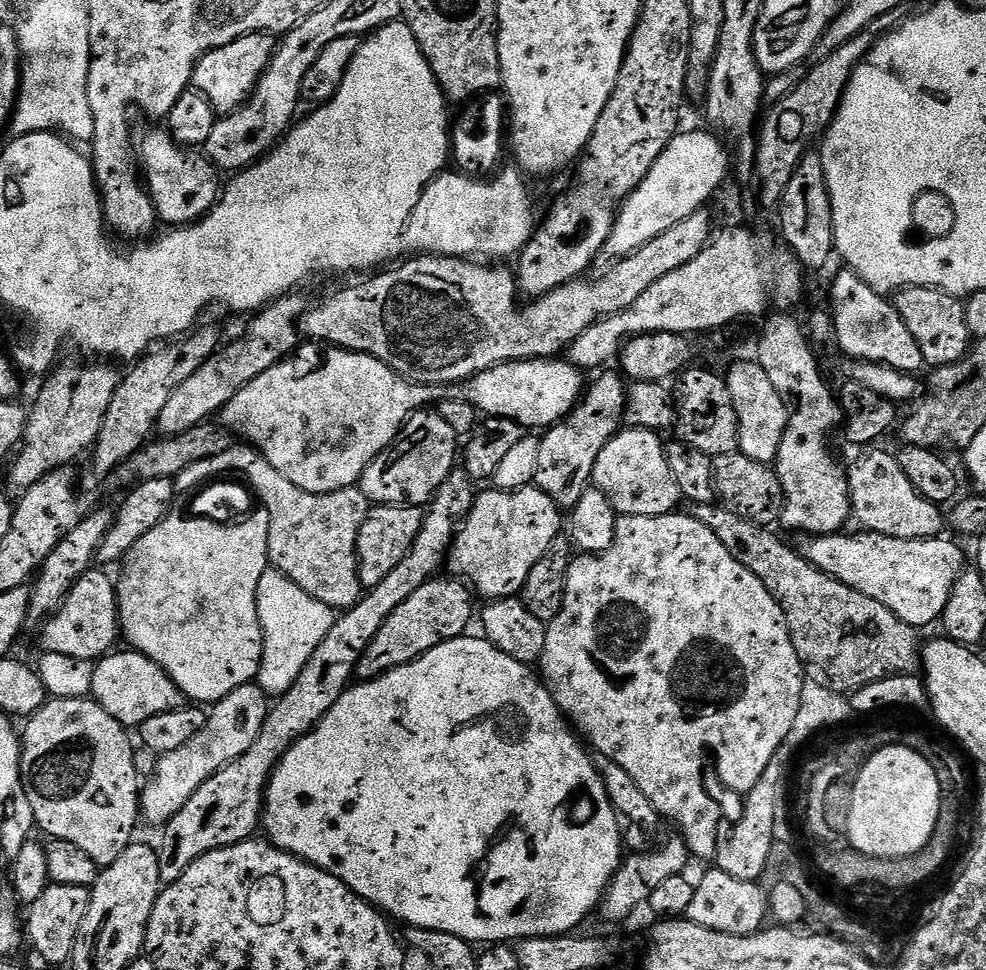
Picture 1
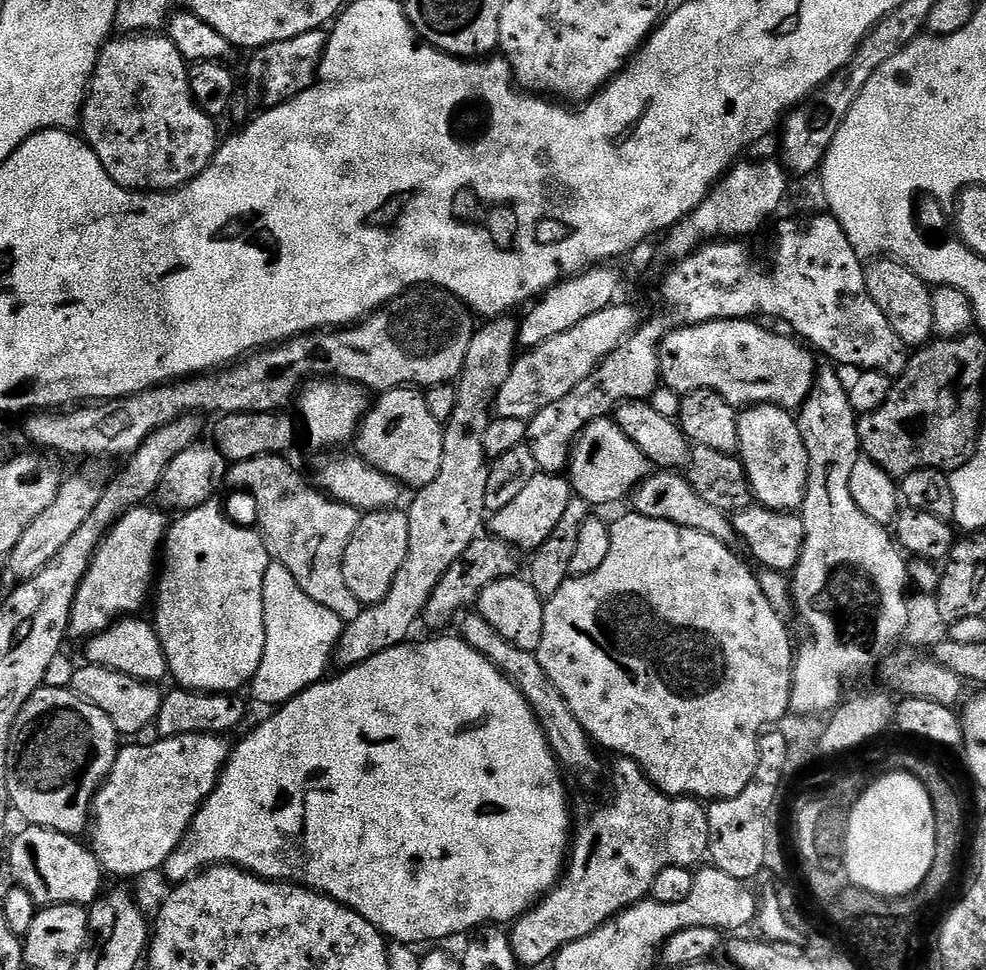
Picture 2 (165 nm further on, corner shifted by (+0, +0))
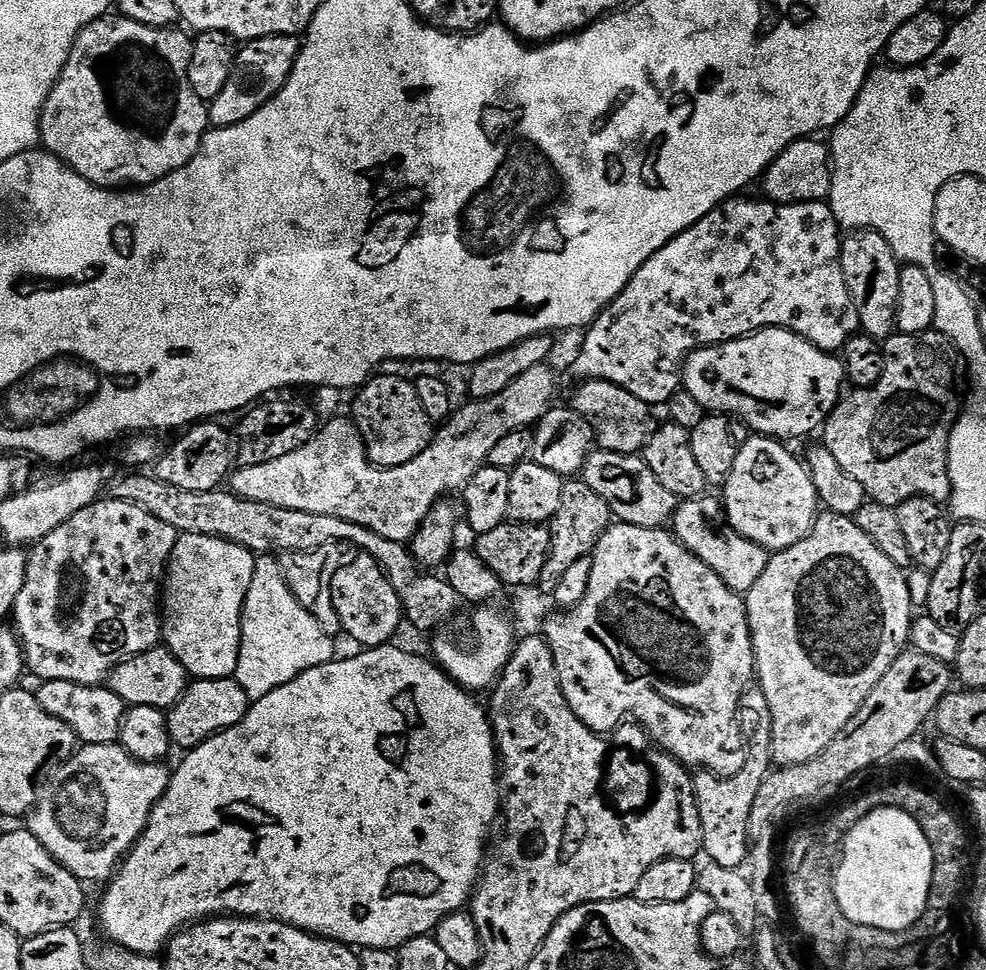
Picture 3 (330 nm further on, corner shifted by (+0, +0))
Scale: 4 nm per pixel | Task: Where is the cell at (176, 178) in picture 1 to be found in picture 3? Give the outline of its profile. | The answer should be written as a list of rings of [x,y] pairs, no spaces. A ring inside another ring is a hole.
[[[119,14],[101,16],[90,22],[76,35],[72,53],[68,55],[66,66],[62,70],[60,80],[54,86],[50,98],[44,104],[44,113],[40,115],[40,139],[43,147],[64,161],[82,178],[86,178],[99,188],[120,190],[125,186],[147,186],[155,180],[166,178],[174,170],[186,166],[200,153],[200,144],[204,141],[204,133],[210,128],[210,108],[190,84],[190,58],[192,57],[193,37],[187,31],[179,32],[179,27],[155,28],[142,22],[134,22]]]

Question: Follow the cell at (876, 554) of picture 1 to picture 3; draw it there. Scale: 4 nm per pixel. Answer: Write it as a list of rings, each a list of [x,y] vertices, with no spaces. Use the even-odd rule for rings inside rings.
[[[705,494],[694,500],[683,501],[677,507],[671,521],[671,527],[674,529],[676,539],[682,541],[689,550],[696,553],[710,570],[714,570],[730,586],[730,590],[746,594],[762,578],[762,570],[766,570],[768,549],[758,546],[754,542],[739,536],[736,532],[728,532],[727,535],[715,532],[714,529],[708,528],[708,520],[714,520],[722,514],[722,504],[719,499],[716,500],[711,494]]]

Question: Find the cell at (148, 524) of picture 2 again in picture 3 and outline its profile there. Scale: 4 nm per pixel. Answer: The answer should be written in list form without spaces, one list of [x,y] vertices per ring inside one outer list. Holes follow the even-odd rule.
[[[101,498],[96,503],[86,506],[86,510],[78,510],[78,514],[74,514],[74,518],[67,526],[54,530],[51,536],[44,537],[31,549],[28,580],[22,586],[22,594],[18,594],[18,602],[11,614],[11,619],[16,620],[14,631],[20,637],[20,645],[24,648],[27,671],[38,674],[44,681],[61,680],[100,686],[107,681],[119,664],[157,647],[162,640],[162,585],[168,560],[172,556],[177,539],[178,533],[174,526],[166,526],[162,518],[154,518],[154,514],[142,510],[142,506],[115,498]]]

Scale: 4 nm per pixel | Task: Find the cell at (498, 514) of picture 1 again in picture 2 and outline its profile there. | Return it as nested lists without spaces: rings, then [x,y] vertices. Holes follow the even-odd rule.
[[[537,474],[530,478],[530,482],[526,482],[526,486],[519,492],[518,498],[514,498],[514,502],[509,502],[503,510],[491,513],[491,535],[497,540],[504,540],[517,550],[540,548],[542,542],[546,542],[546,538],[554,534],[554,526],[558,526],[566,506],[570,506],[573,498],[572,485],[563,475]]]

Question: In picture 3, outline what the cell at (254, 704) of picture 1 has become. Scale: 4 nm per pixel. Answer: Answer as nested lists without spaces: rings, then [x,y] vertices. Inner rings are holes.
[[[117,742],[115,744],[85,744],[77,747],[76,752],[66,761],[59,765],[60,768],[48,780],[48,785],[43,785],[42,791],[39,793],[36,807],[32,809],[26,820],[26,827],[29,832],[34,834],[34,838],[38,838],[38,842],[42,842],[42,846],[46,846],[46,850],[50,850],[53,858],[62,866],[66,866],[66,870],[70,870],[82,882],[88,880],[101,880],[107,882],[116,874],[116,869],[120,867],[125,856],[131,852],[132,847],[136,845],[136,840],[144,832],[144,828],[148,825],[150,814],[154,810],[154,806],[162,798],[162,794],[166,794],[168,789],[168,781],[170,779],[169,769],[164,769],[165,765],[160,762],[145,762],[142,760],[133,760],[132,755],[126,751],[123,744]]]

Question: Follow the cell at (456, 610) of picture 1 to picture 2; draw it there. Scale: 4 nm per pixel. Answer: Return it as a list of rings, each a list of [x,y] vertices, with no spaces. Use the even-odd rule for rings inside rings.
[[[491,534],[481,535],[474,542],[470,542],[470,546],[454,562],[454,566],[450,566],[450,570],[442,574],[438,586],[434,586],[434,594],[430,594],[430,602],[424,607],[423,623],[425,625],[428,623],[432,628],[440,628],[436,630],[447,629],[444,627],[452,619],[455,621],[461,613],[475,605],[476,599],[486,586],[517,575],[516,556],[518,556],[517,549],[505,543],[504,540],[497,540]]]

